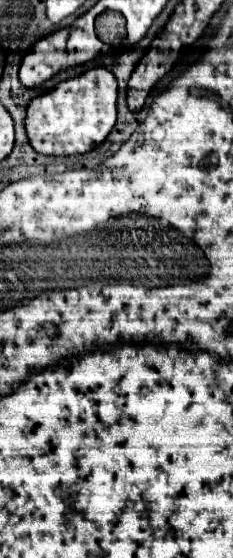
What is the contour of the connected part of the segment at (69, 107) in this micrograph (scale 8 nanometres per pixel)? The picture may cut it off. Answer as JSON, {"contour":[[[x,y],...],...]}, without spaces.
{"contour":[[[102,67],[62,81],[54,91],[38,95],[28,105],[26,133],[30,145],[42,155],[82,155],[96,149],[116,123],[116,99],[116,79]]]}

